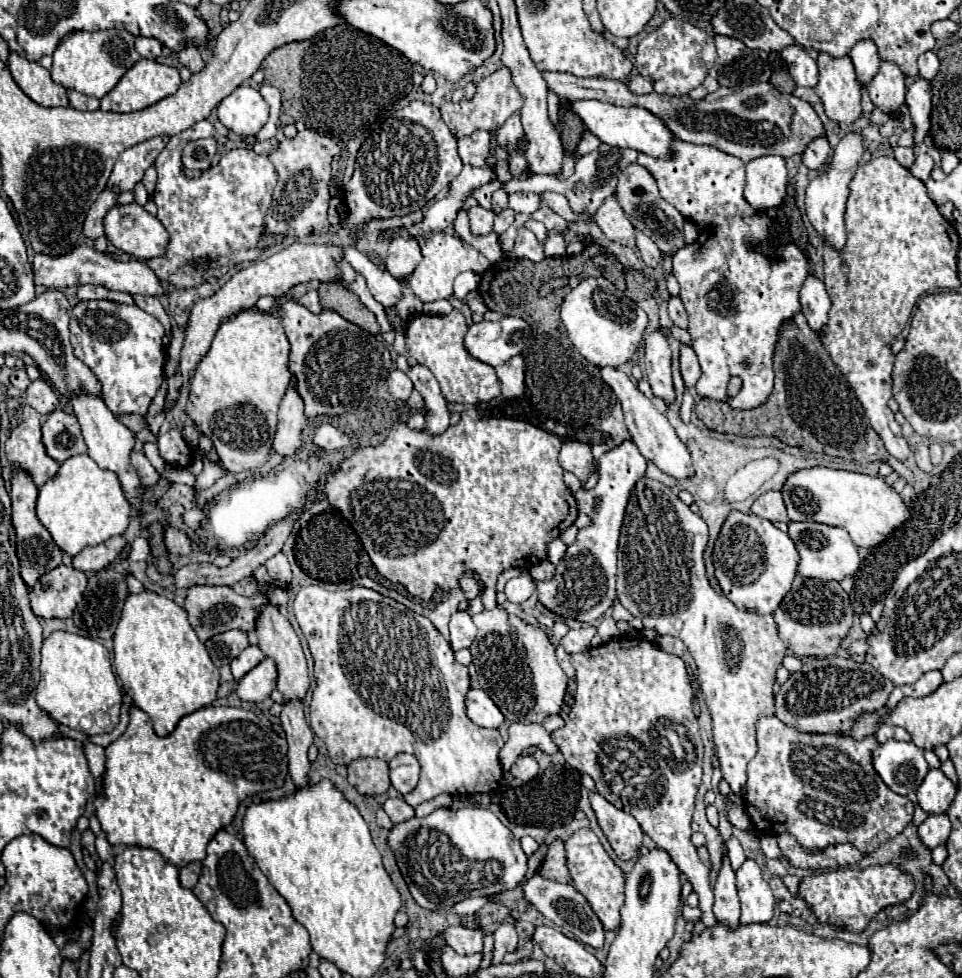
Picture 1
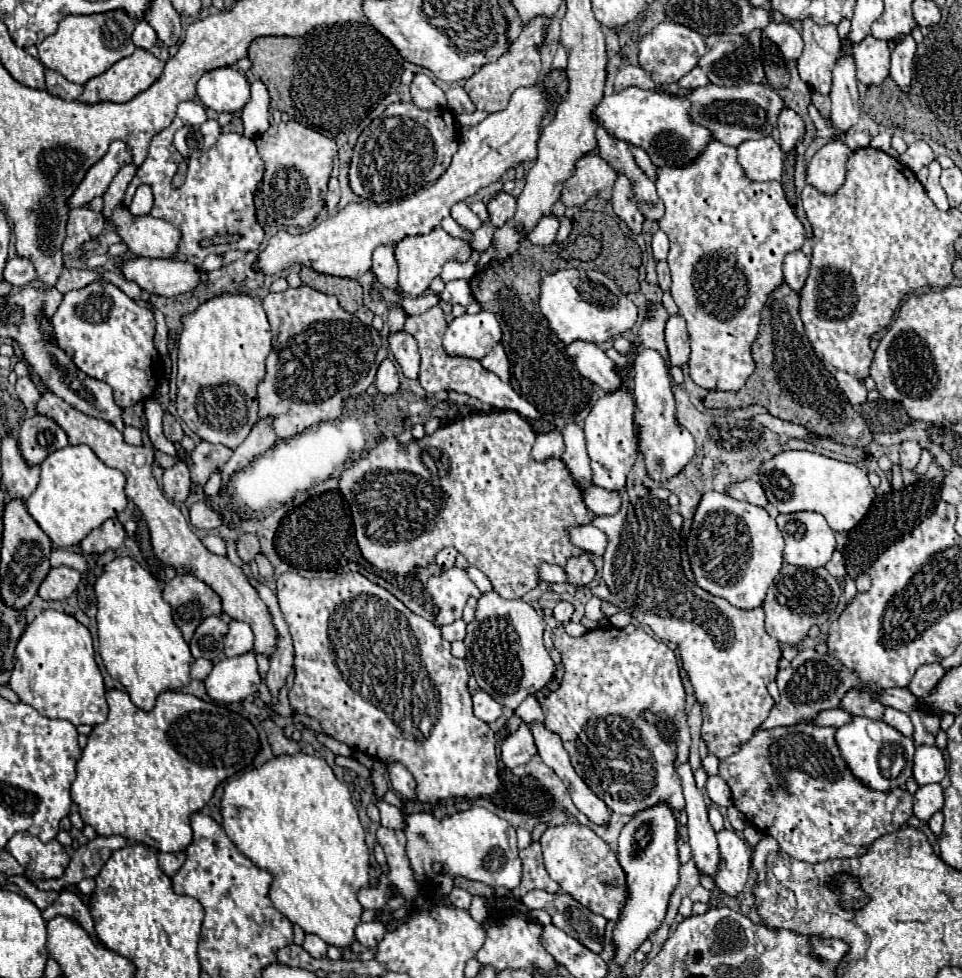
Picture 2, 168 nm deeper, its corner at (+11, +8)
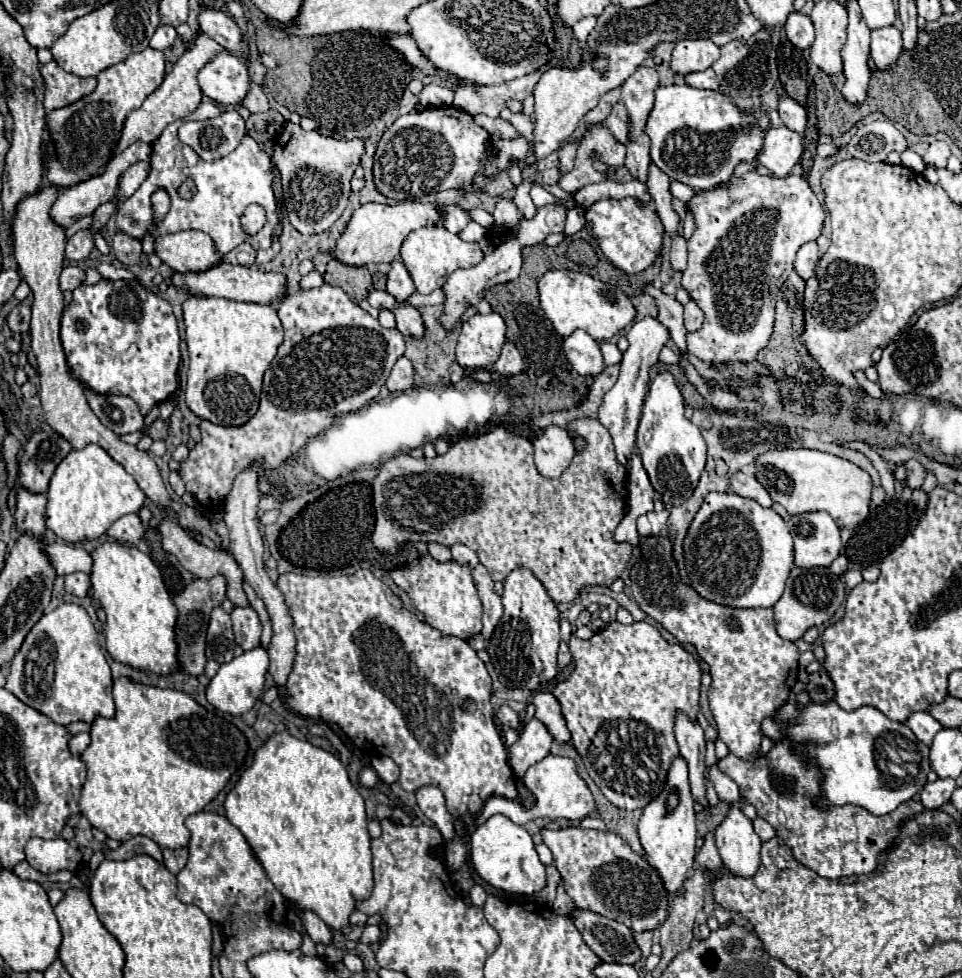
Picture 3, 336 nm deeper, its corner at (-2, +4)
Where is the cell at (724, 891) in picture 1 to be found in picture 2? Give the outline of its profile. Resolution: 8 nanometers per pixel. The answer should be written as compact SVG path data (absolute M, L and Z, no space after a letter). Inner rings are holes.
M681 763L677 767L681 789L685 797L685 811L687 811L687 829L689 829L689 845L693 849L693 859L701 873L713 877L713 869L717 869L719 853L717 853L717 839L713 837L713 827L707 819L707 805L703 801L701 789L697 789L693 779L693 769L689 763Z

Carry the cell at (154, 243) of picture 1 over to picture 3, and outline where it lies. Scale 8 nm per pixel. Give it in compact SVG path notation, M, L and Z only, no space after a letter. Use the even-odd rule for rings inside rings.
M178 231L156 237L154 253L174 271L204 271L220 263L212 239L202 231Z

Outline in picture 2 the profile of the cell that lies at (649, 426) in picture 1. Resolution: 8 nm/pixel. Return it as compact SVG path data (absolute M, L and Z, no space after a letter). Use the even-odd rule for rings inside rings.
M573 341L567 345L567 355L573 359L577 371L589 381L597 383L601 389L617 389L621 381L617 381L617 373L613 373L613 361L605 357L603 349L589 341Z

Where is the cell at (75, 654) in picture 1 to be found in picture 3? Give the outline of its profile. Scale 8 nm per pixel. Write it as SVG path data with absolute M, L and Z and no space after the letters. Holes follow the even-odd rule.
M64 603L54 611L46 613L26 635L20 651L14 655L8 671L6 689L14 693L22 703L38 709L40 713L48 715L54 723L70 725L76 721L92 723L96 717L112 719L116 713L114 699L112 699L112 677L108 661L98 645L98 633L88 617L88 613L74 603Z

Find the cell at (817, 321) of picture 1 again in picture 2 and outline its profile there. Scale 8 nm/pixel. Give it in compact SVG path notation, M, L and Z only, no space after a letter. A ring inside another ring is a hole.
M793 251L793 253L785 255L783 277L793 291L797 291L797 293L801 291L807 273L809 273L809 257L805 257L803 251Z

